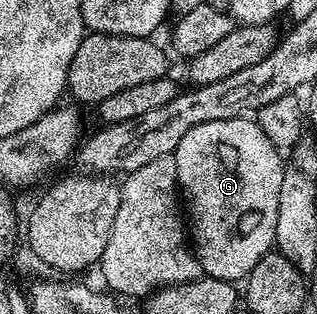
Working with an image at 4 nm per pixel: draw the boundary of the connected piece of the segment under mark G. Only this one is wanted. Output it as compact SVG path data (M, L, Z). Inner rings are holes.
M239 117L236 119L225 119L224 121L208 121L204 125L196 125L196 129L188 129L180 141L180 145L174 150L173 156L176 161L176 175L178 177L178 186L181 194L184 196L184 203L190 206L190 215L188 211L188 231L192 236L192 250L198 256L198 266L206 275L211 275L217 279L228 279L231 281L245 280L258 262L266 255L271 254L275 246L274 234L276 233L277 223L277 205L280 198L280 185L284 164L282 165L283 152L264 137L264 129L250 117Z

